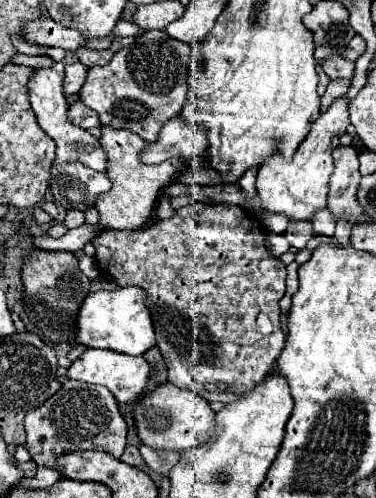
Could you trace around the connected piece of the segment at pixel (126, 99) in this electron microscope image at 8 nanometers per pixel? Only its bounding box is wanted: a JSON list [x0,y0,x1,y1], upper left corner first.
[79,30,195,142]

